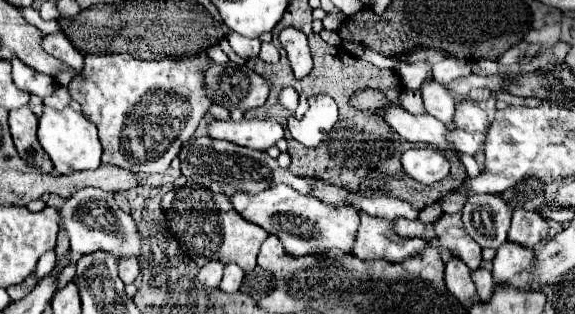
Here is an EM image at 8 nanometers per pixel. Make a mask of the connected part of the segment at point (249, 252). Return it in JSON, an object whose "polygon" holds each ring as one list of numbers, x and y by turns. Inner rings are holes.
{"polygon":[[186,183,184,187,168,191,162,199,162,205,172,233,178,237,182,249,190,259,196,261,198,267,202,267,206,261,236,263,244,271,252,271,256,267,260,245,268,233,262,227,242,219,226,195,214,193,196,183]]}

